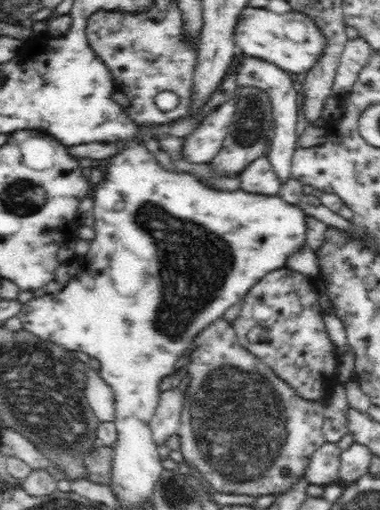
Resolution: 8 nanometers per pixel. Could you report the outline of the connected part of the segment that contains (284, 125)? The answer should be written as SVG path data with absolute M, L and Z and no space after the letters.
M246 57L239 62L239 65L235 68L235 81L238 87L246 88L246 86L251 86L252 88L259 88L268 94L275 124L272 128L274 136L269 142L266 155L278 180L284 183L292 177L292 158L294 151L298 147L297 139L299 137L296 135L296 95L299 92L294 89L293 81L285 70L278 68L275 64L270 64L270 62L256 60L256 58Z

